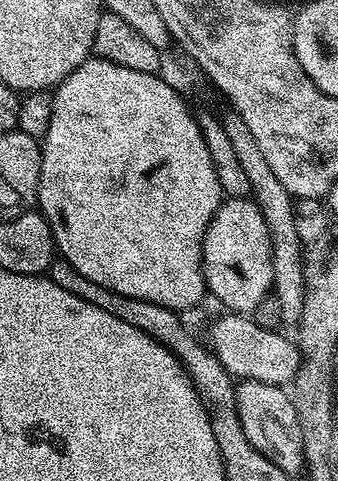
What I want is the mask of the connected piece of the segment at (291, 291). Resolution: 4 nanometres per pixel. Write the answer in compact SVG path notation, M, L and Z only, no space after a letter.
M228 109L225 114L221 114L220 120L227 138L232 142L232 149L236 152L236 159L242 164L244 172L247 174L251 196L264 216L264 223L268 229L270 254L272 255L273 283L272 296L277 299L280 310L282 325L288 327L297 326L300 315L303 314L304 301L304 243L300 241L300 231L298 229L298 213L296 203L290 192L280 183L276 175L272 172L272 167L268 166L268 161L264 158L260 145L253 138L252 131L248 128L248 123L240 118L238 112Z

